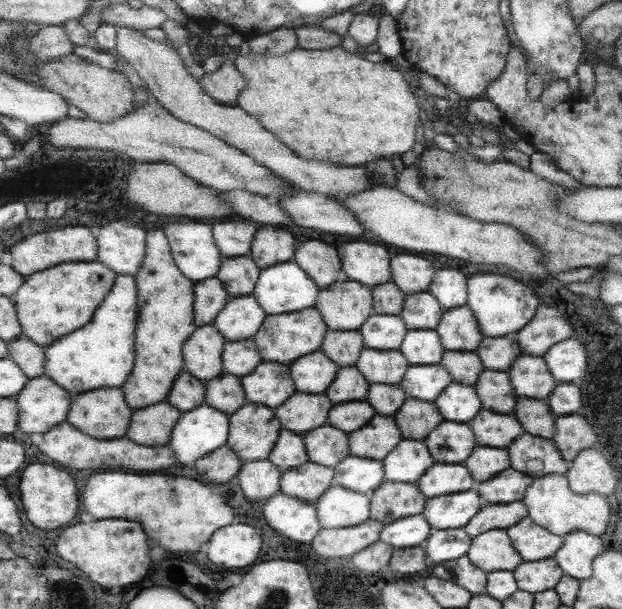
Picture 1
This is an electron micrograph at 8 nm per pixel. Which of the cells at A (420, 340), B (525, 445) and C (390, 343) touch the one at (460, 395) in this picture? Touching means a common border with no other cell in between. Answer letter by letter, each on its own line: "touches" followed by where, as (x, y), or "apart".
A: apart
B: apart
C: apart

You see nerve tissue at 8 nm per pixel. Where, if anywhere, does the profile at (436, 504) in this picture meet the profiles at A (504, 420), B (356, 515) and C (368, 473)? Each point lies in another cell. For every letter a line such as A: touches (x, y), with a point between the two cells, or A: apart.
A: apart
B: apart
C: apart

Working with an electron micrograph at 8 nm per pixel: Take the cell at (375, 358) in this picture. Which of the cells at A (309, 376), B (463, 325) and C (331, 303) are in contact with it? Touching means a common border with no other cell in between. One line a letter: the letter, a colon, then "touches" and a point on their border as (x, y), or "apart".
A: apart
B: apart
C: apart

